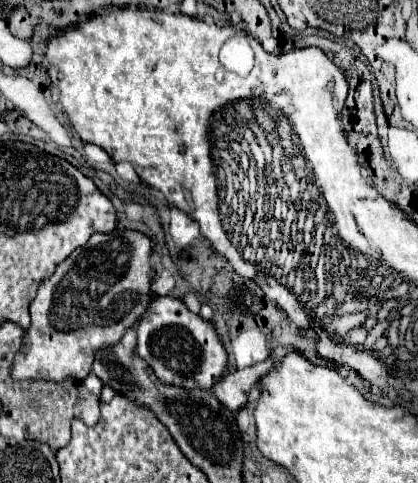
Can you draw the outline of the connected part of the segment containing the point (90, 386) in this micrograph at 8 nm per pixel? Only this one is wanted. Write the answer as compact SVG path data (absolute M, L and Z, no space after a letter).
M91 372L91 376L87 376L87 380L83 380L83 386L91 392L91 394L95 394L97 398L101 398L101 390L103 390L103 382Z

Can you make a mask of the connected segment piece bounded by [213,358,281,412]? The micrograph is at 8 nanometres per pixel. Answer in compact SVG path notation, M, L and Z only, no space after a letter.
M267 358L265 362L249 366L245 370L229 372L219 380L219 384L215 384L213 394L219 398L223 406L237 412L247 404L253 384L257 384L269 372L269 368L275 368L279 362L281 358Z

